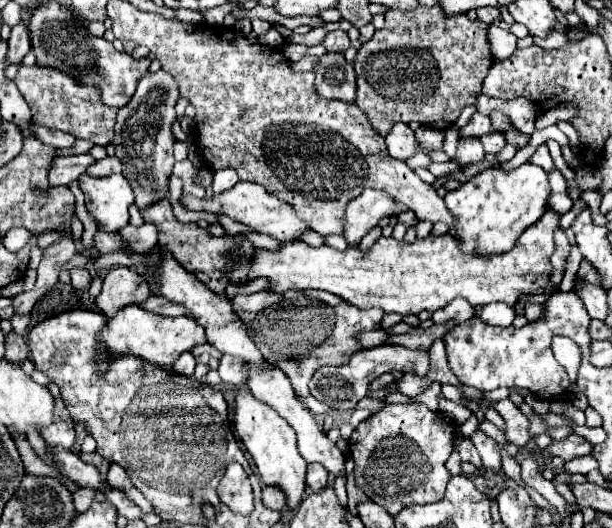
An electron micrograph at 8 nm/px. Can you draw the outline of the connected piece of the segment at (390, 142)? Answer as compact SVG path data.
M395 123L391 133L385 137L385 143L387 143L389 155L401 161L409 159L419 147L415 131L407 123Z

